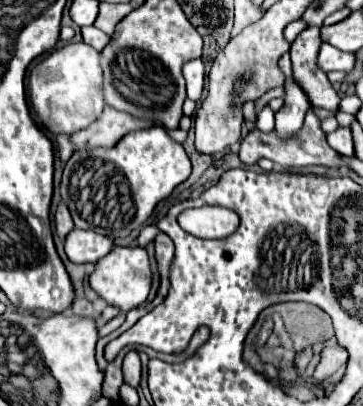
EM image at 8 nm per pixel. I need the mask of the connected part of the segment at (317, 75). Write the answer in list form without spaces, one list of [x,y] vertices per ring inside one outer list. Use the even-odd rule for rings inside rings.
[[[306,27],[292,43],[292,69],[294,81],[306,91],[306,97],[314,107],[324,107],[328,111],[336,109],[340,103],[338,91],[328,81],[326,73],[318,67],[318,51],[322,45],[320,27]]]

